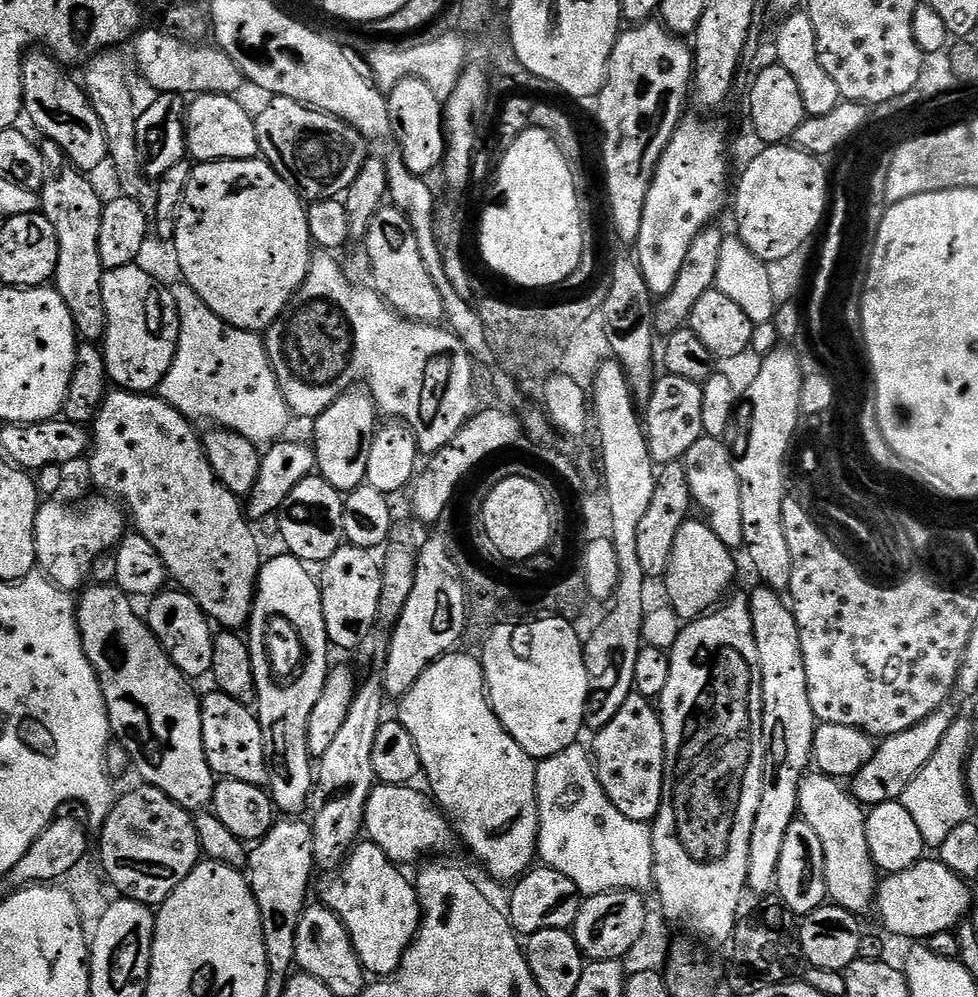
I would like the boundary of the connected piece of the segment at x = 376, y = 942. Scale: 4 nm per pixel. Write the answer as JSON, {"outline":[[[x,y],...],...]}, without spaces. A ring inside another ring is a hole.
{"outline":[[[357,843],[344,863],[329,875],[332,877],[329,878],[322,897],[324,907],[329,908],[346,926],[350,934],[350,942],[354,942],[354,950],[362,962],[365,973],[372,975],[373,972],[373,977],[376,978],[387,978],[400,969],[402,958],[408,947],[412,945],[416,931],[420,929],[422,913],[420,897],[416,895],[416,885],[399,871],[403,872],[377,844]]]}

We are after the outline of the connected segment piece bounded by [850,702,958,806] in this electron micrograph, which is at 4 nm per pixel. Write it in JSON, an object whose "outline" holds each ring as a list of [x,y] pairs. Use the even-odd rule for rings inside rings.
{"outline":[[[944,704],[934,714],[930,714],[930,718],[918,722],[918,726],[910,726],[910,730],[902,734],[883,737],[879,741],[874,758],[862,770],[858,770],[856,776],[851,777],[852,795],[865,806],[884,804],[888,800],[899,801],[906,786],[910,786],[910,782],[918,778],[918,770],[922,770],[922,766],[930,762],[934,750],[938,750],[938,742],[942,742],[946,730],[950,730],[950,726],[958,719],[954,704]]]}

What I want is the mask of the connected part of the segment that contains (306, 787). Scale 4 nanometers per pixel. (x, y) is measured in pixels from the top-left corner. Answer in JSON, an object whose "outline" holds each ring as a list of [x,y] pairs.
{"outline":[[[283,554],[273,560],[265,559],[260,565],[260,577],[256,580],[256,597],[252,603],[252,613],[246,625],[248,649],[254,666],[256,699],[254,711],[262,726],[262,742],[266,746],[268,763],[267,791],[272,803],[284,814],[300,814],[305,811],[314,787],[314,758],[310,754],[310,710],[326,686],[328,652],[330,645],[326,634],[326,618],[322,614],[322,594],[319,579],[313,569],[297,556]]]}

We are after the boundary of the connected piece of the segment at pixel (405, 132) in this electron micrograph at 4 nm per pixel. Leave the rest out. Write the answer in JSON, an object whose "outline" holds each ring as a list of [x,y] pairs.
{"outline":[[[407,76],[387,93],[390,122],[400,144],[407,170],[416,176],[428,178],[444,162],[445,128],[444,109],[426,82],[416,76]]]}

